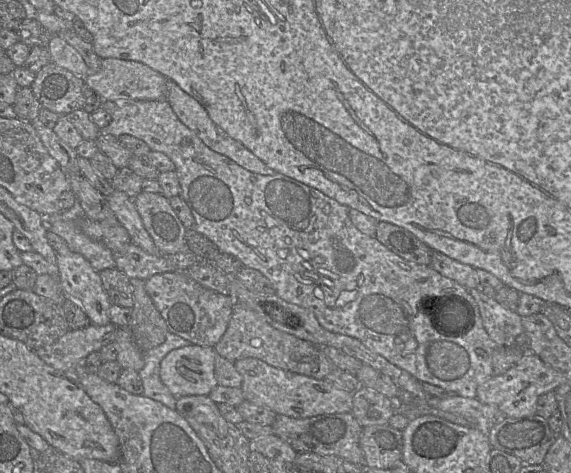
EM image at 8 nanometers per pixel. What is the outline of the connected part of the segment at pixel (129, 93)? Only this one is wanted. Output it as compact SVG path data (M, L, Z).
M117 58L103 59L100 68L95 72L88 71L84 78L85 84L104 101L165 100L167 80L165 76L141 62Z

